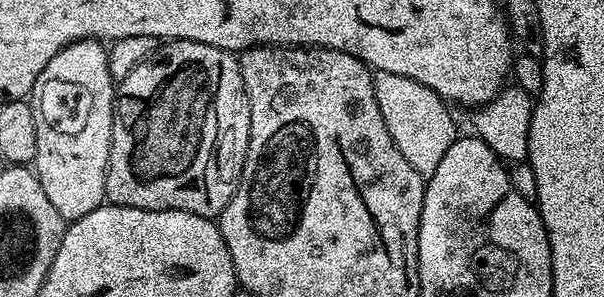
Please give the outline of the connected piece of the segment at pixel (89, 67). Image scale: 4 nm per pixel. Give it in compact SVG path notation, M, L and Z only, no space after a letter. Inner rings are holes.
M79 38L48 60L28 95L32 116L36 116L36 156L32 169L52 208L67 223L88 216L106 198L115 93L116 80L110 74L107 47L92 38Z

